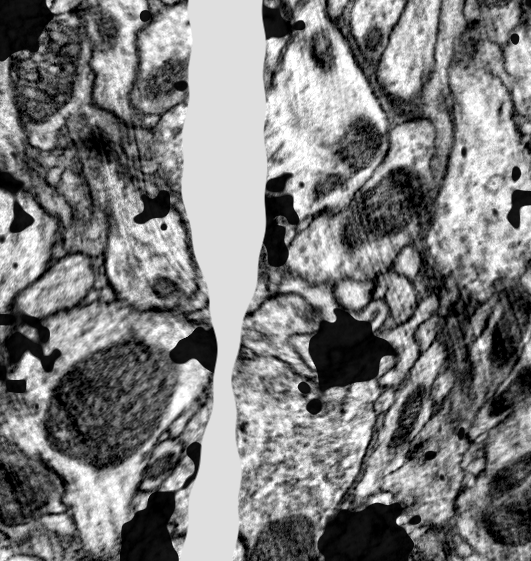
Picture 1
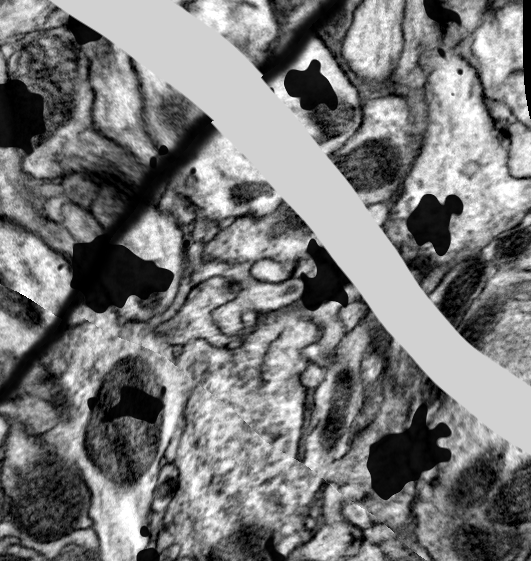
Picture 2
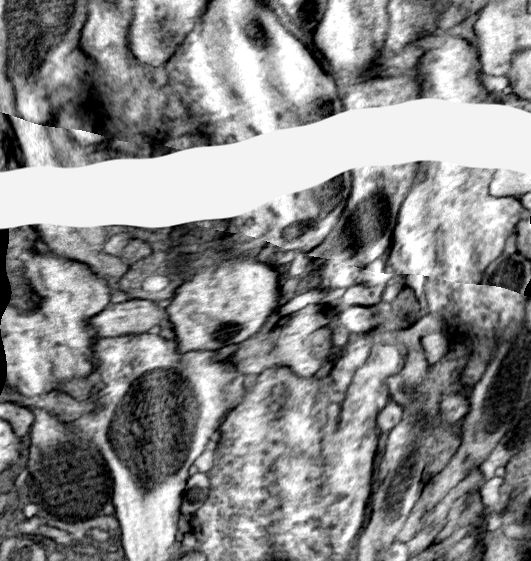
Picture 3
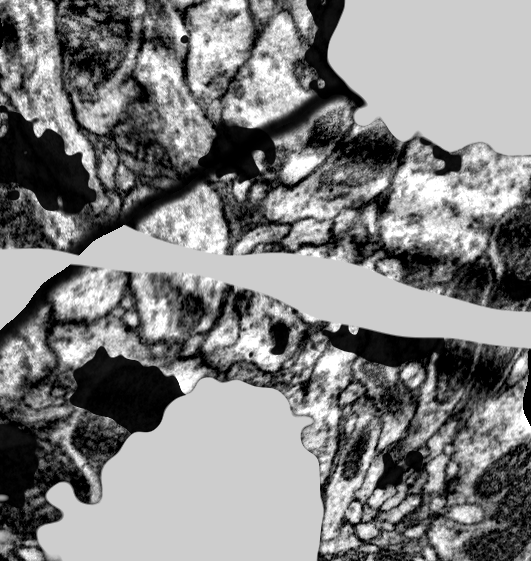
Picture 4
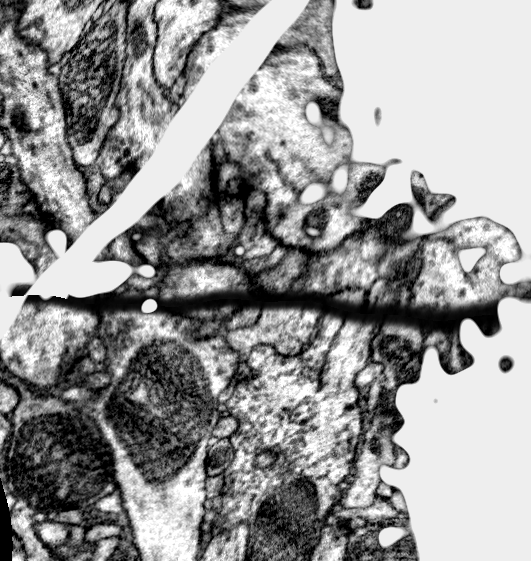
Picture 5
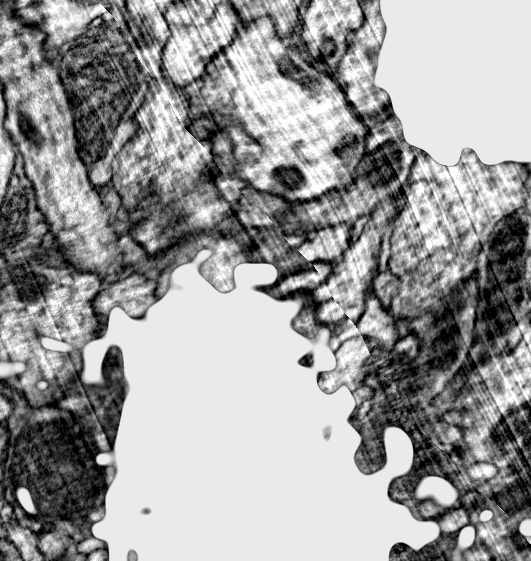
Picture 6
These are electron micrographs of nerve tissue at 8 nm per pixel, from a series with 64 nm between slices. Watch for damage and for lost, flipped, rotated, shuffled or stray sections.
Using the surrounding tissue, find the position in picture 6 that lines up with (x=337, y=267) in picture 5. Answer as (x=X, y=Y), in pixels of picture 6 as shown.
(x=320, y=210)

